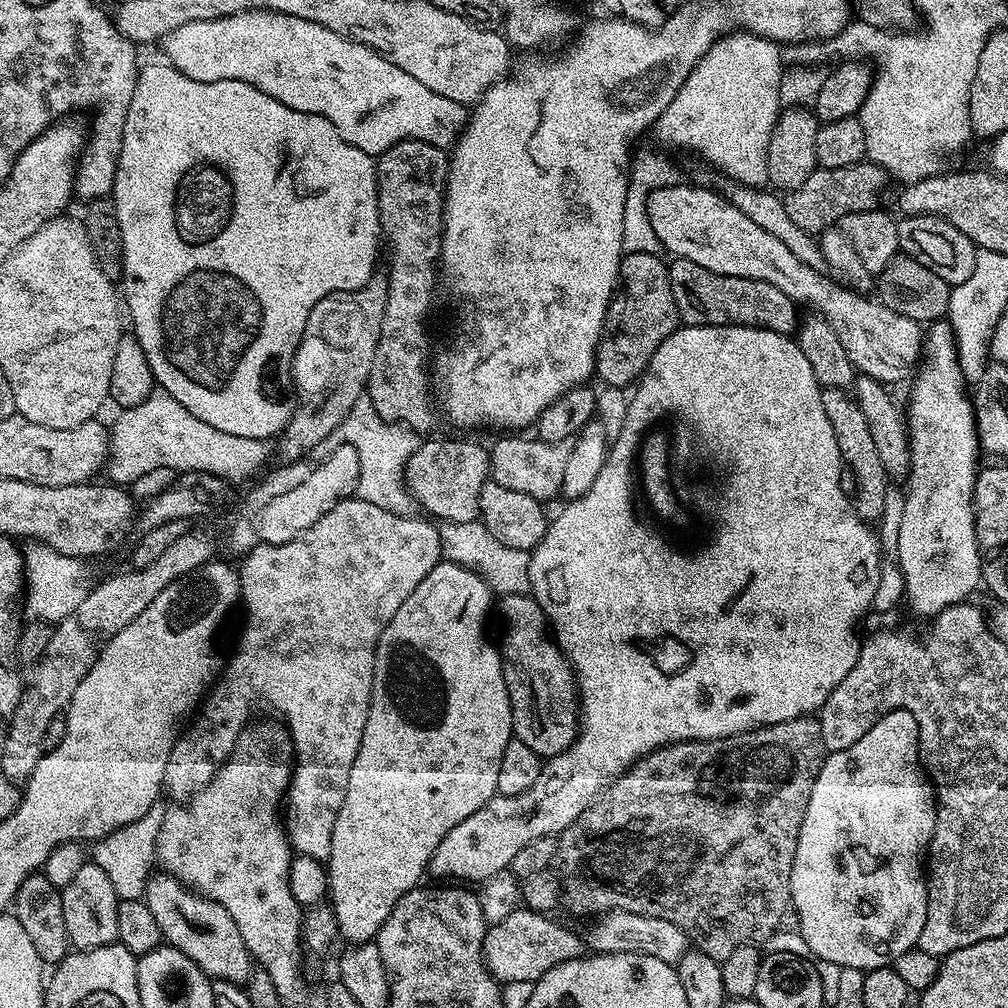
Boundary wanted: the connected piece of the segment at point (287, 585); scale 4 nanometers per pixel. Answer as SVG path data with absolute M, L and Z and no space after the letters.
M349 498L338 501L298 538L285 544L255 544L246 553L238 571L242 609L248 621L236 653L229 660L227 657L222 675L199 705L192 729L187 729L170 750L164 788L176 799L173 801L187 802L206 787L215 778L217 767L236 751L252 711L269 708L281 716L294 749L294 773L286 793L288 841L299 855L327 861L334 824L342 802L346 802L350 770L354 770L354 758L362 746L362 730L366 730L378 638L390 618L398 614L398 606L414 594L414 586L442 560L439 527L425 519L419 520L416 514L399 516L374 506L374 502Z

